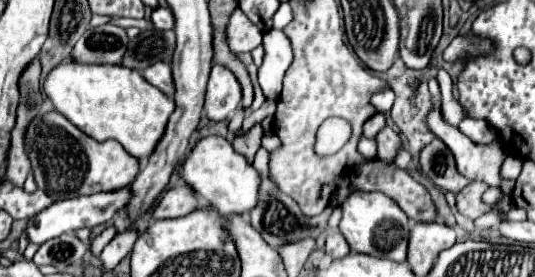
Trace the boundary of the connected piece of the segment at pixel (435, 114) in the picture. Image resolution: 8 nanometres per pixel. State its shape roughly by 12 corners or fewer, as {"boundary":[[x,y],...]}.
{"boundary":[[434,103],[426,123],[452,151],[458,171],[472,181],[512,193],[502,179],[506,151],[500,141],[472,143],[444,121]]}

